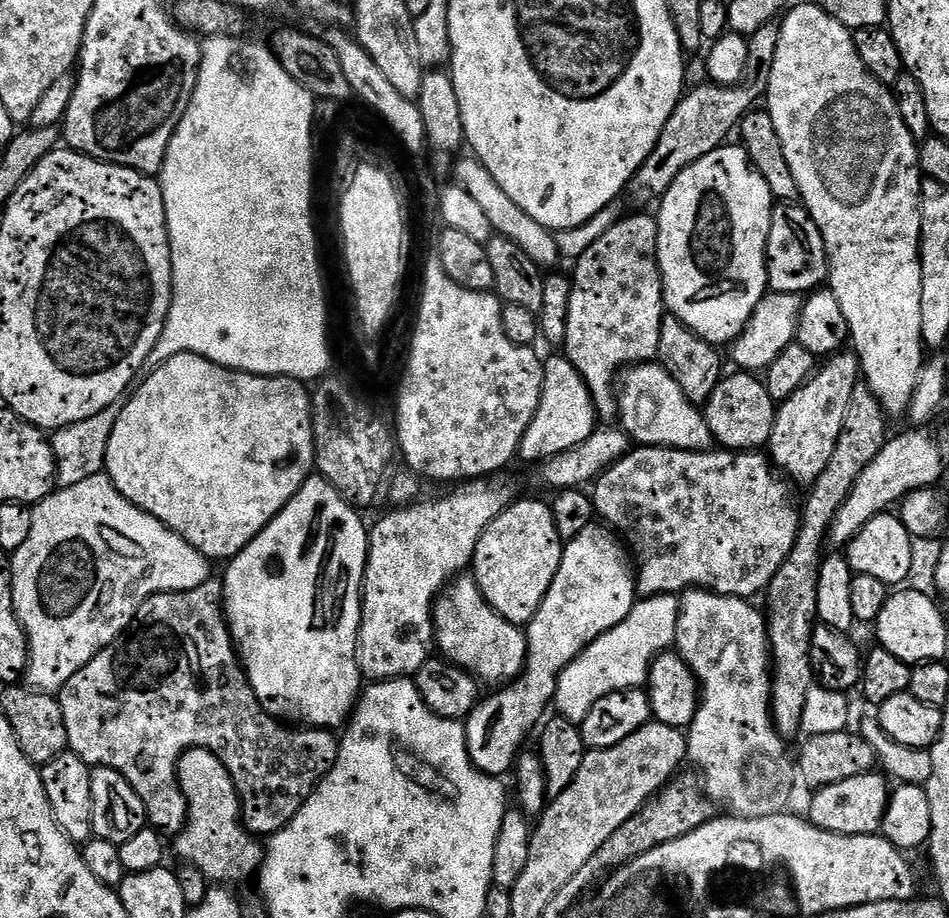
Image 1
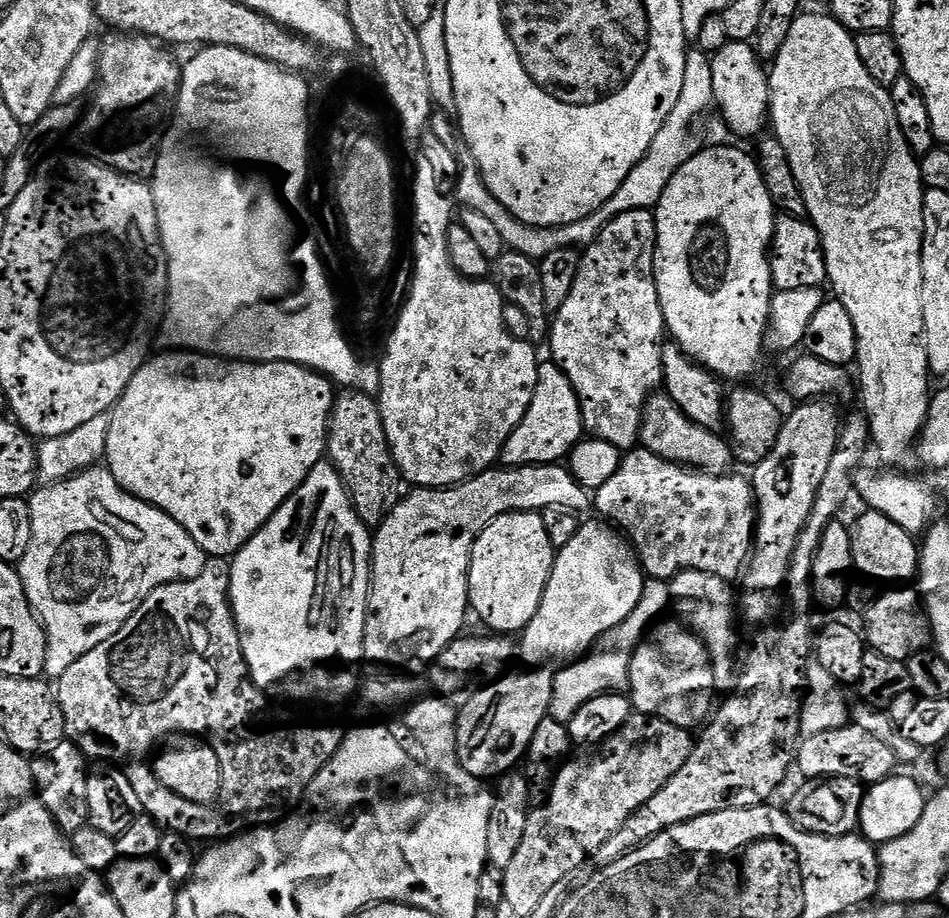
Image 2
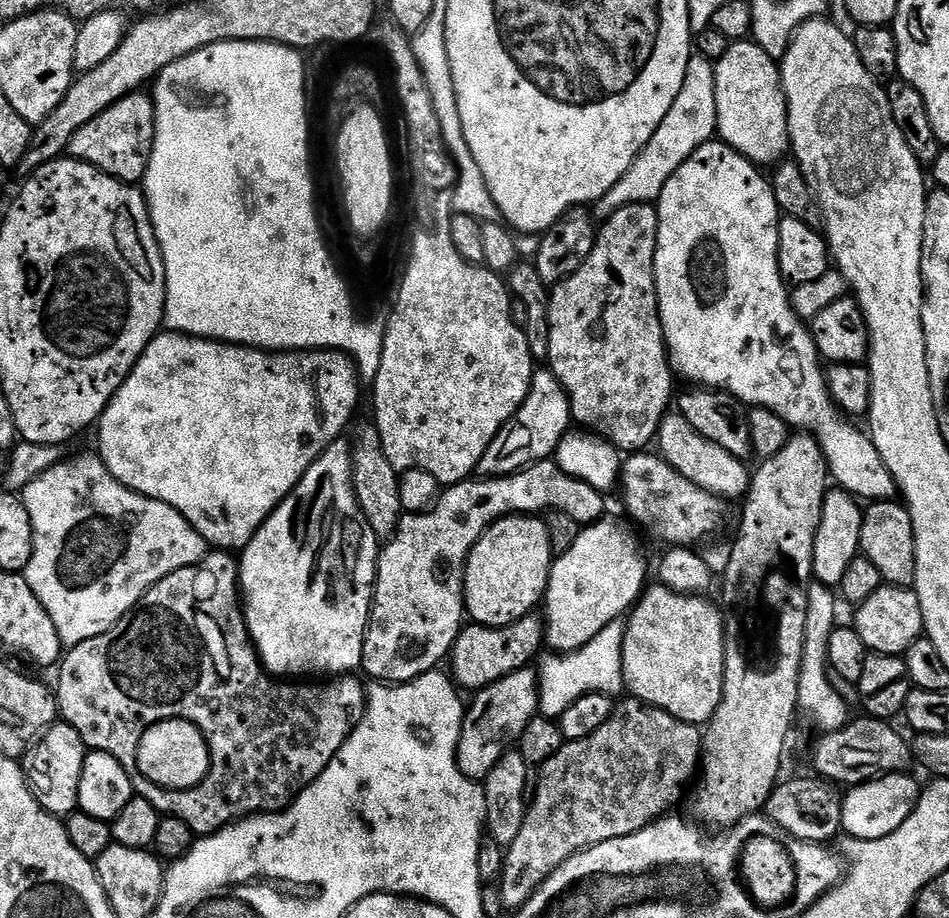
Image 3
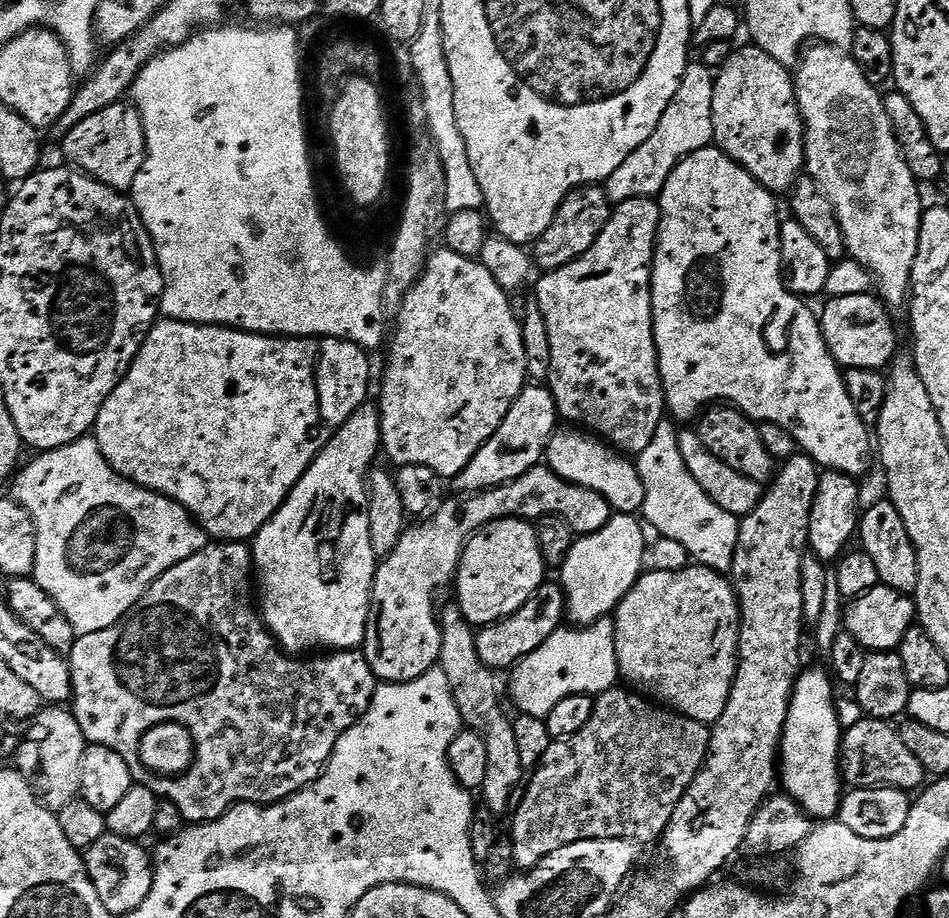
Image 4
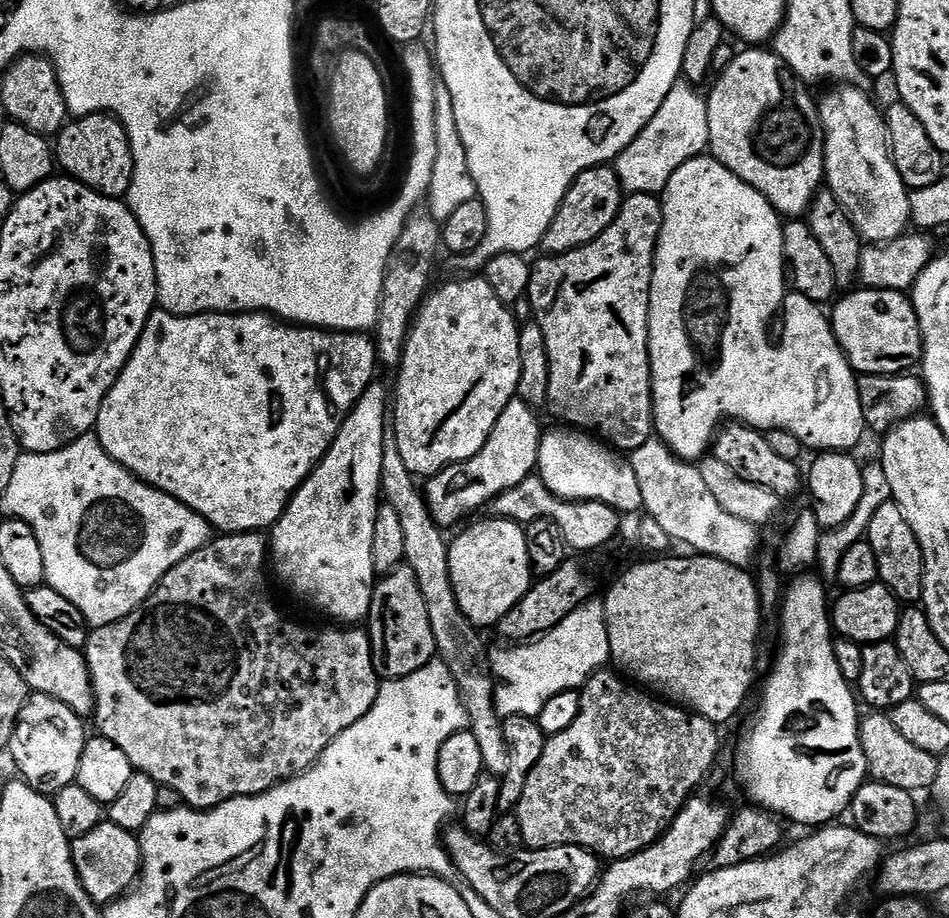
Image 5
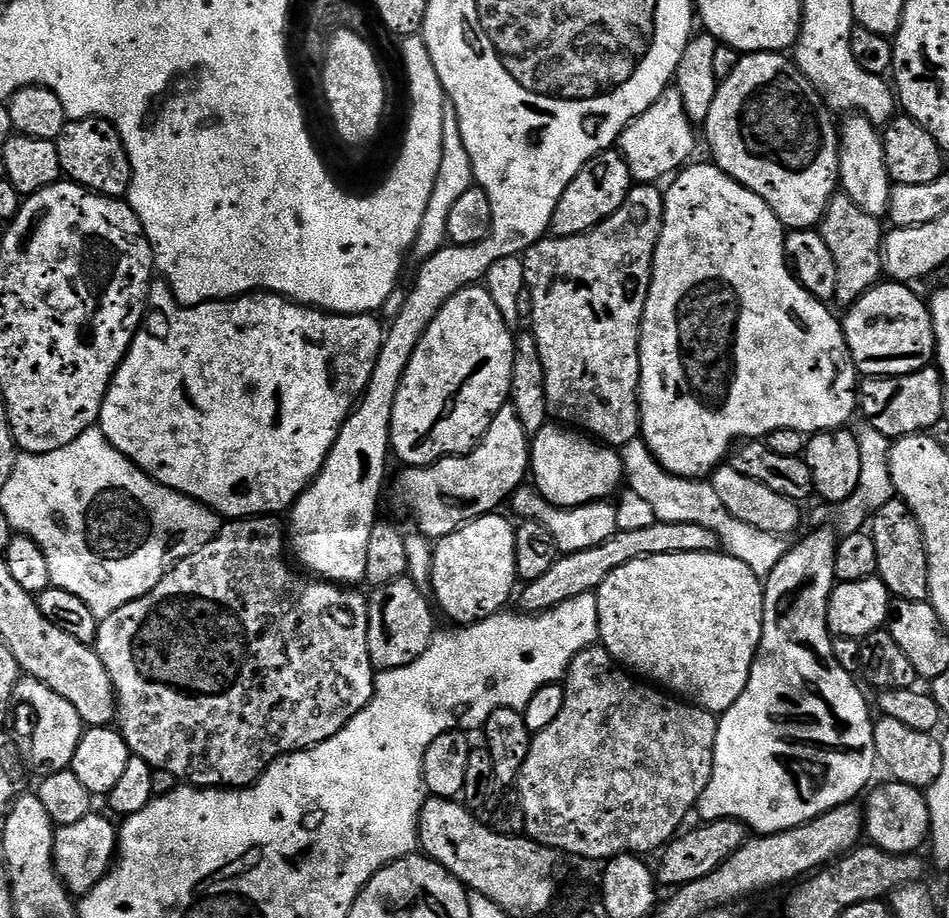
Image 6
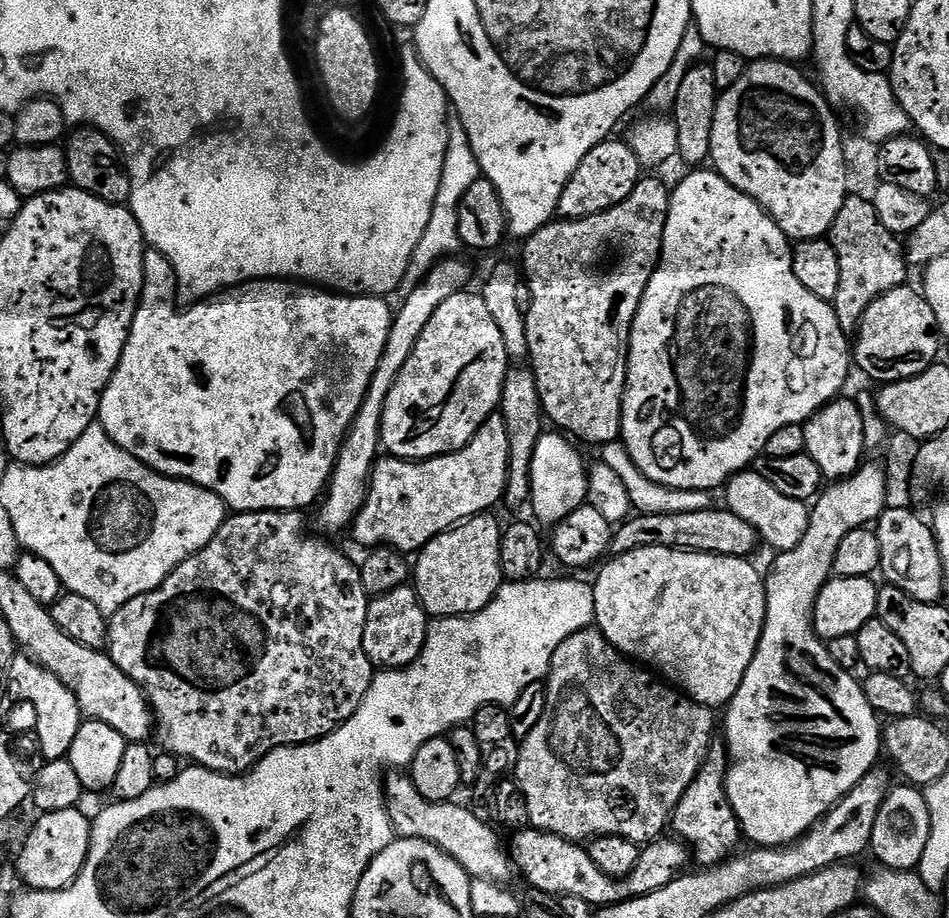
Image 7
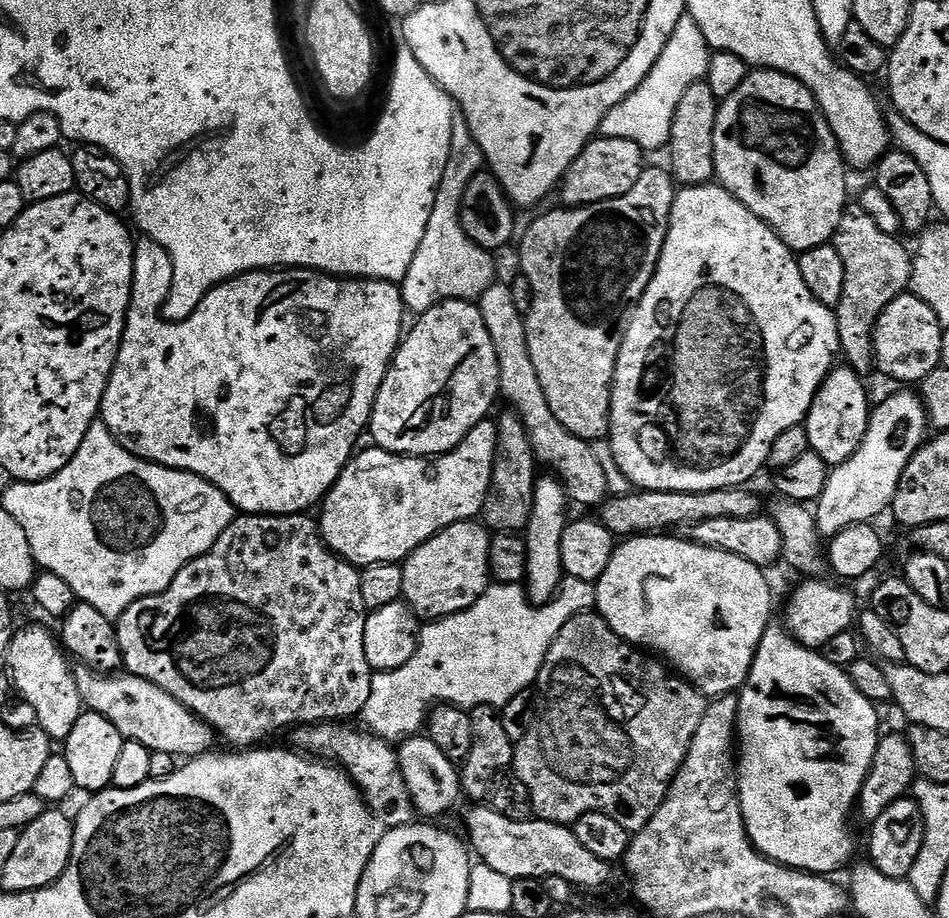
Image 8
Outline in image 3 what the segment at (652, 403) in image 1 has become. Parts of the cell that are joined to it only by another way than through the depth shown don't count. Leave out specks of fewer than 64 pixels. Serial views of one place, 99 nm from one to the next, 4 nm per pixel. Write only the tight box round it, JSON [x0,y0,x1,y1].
[659,415,752,502]

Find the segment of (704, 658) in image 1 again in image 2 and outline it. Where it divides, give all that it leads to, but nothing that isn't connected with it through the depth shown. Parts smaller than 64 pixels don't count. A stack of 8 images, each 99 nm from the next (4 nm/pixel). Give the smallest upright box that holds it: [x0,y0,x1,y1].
[670,570,738,689]

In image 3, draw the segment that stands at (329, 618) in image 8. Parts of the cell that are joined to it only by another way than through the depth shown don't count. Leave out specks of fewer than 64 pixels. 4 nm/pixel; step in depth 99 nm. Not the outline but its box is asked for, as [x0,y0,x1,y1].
[54,550,368,837]

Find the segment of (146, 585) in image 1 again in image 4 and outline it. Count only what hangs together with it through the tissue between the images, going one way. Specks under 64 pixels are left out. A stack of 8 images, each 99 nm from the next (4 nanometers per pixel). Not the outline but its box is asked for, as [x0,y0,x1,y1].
[11,434,210,635]

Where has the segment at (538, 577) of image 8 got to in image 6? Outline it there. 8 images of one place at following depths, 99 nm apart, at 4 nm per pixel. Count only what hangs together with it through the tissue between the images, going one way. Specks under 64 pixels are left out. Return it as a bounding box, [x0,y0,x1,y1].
[530,422,625,508]

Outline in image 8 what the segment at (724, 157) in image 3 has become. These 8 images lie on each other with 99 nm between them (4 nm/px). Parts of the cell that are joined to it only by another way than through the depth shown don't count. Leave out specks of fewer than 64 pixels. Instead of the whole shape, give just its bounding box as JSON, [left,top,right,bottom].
[610,182,840,492]

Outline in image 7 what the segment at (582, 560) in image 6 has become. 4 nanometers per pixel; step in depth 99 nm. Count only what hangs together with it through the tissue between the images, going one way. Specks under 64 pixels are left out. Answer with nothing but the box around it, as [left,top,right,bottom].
[610,506,758,557]

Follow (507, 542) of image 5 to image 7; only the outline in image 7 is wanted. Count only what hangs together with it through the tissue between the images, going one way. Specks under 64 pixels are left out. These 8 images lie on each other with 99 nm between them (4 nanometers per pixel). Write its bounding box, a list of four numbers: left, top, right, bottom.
[414,514,505,617]

